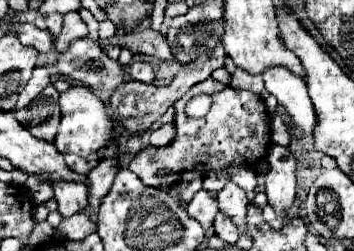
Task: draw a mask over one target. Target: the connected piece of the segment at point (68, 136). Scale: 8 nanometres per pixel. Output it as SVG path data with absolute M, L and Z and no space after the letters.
M70 86L66 92L60 94L60 110L62 110L62 122L56 134L56 148L58 152L66 154L78 154L78 156L90 156L96 150L102 150L112 140L114 132L114 120L108 116L106 104L86 86Z

